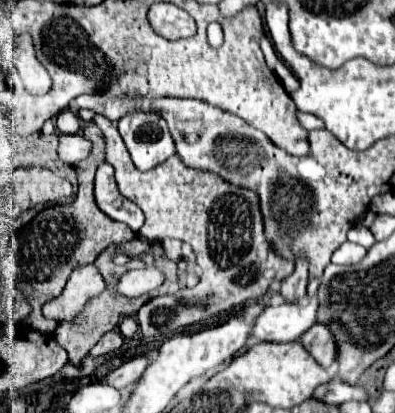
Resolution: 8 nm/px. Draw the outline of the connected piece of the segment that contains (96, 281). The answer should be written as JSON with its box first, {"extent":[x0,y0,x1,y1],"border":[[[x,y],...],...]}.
{"extent":[43,266,105,318],"border":[[[79,266],[73,270],[65,290],[61,296],[57,296],[53,302],[47,302],[43,306],[47,318],[73,318],[77,312],[83,310],[86,302],[102,293],[105,284],[101,274],[95,270],[95,266]]]}

